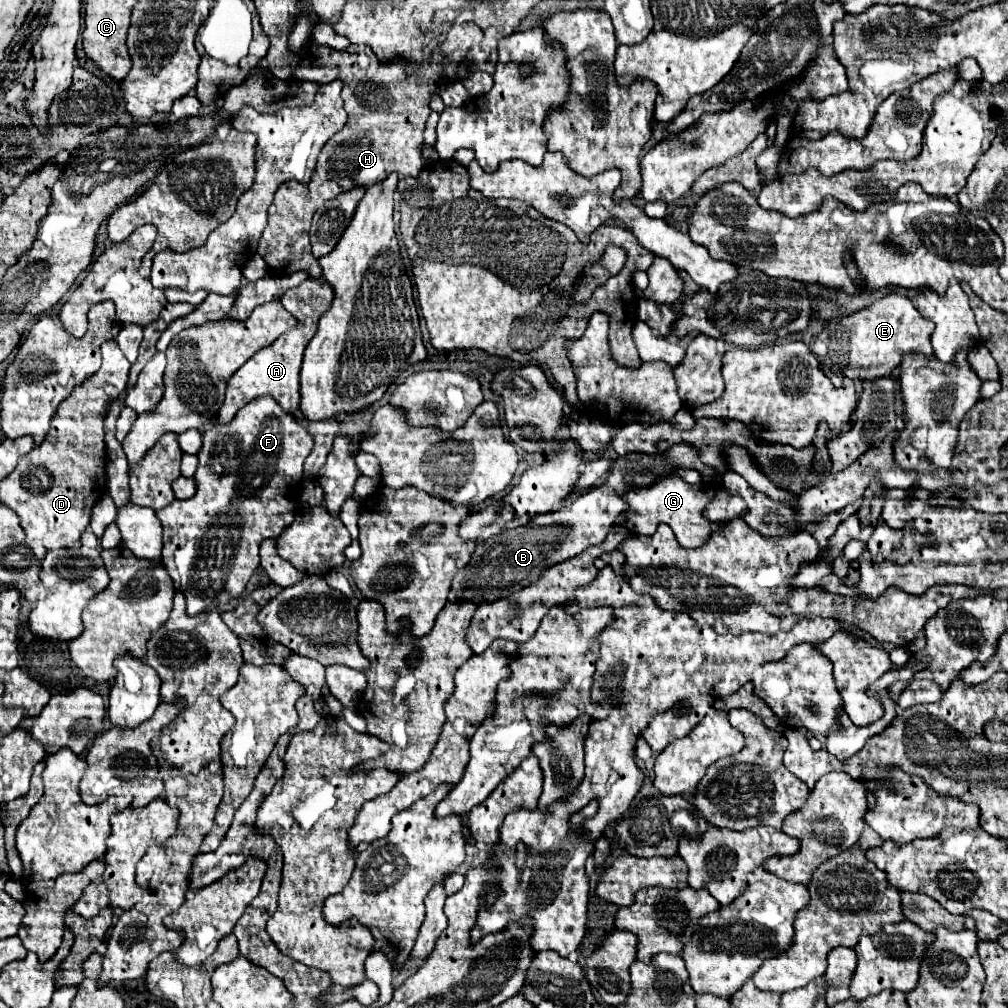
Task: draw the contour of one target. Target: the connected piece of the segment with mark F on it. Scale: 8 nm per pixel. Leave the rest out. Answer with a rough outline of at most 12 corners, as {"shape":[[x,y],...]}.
{"shape":[[273,399],[203,433],[157,511],[187,615],[237,599],[293,523],[313,439]]}

